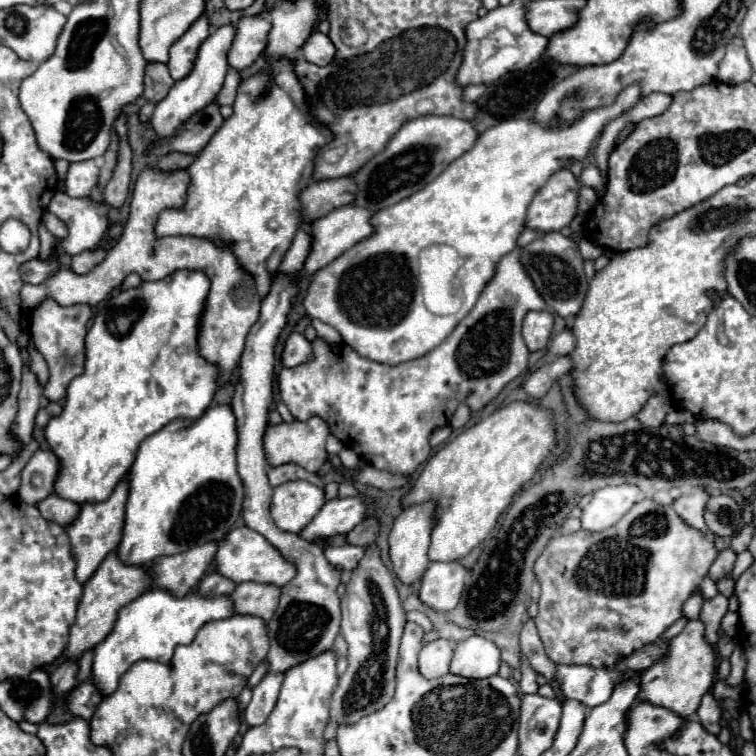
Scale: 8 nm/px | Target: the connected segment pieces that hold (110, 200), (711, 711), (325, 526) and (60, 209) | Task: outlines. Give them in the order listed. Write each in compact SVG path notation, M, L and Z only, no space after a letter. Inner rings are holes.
M125 114L115 122L115 130L117 130L117 134L121 134L121 154L119 154L119 164L113 172L113 178L101 194L101 202L105 202L107 206L111 206L115 210L119 210L125 204L125 198L127 198L127 192L129 192L131 148L127 144L127 124L125 122L127 122Z
M705 694L701 700L701 706L697 710L697 718L699 722L705 726L705 730L709 730L711 734L719 734L721 730L721 704L713 698L713 694Z
M335 496L321 508L321 514L317 514L317 518L313 518L309 526L305 526L301 538L313 542L319 538L331 538L335 534L347 534L365 516L367 516L367 500L363 496L351 496L351 498Z
M63 192L53 194L47 210L59 216L69 228L67 238L57 242L61 250L75 256L99 244L107 228L107 218L99 216L97 208L99 204L93 198L71 198Z

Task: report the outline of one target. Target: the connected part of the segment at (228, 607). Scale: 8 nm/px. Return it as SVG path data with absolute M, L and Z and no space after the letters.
M153 588L127 606L119 610L119 618L111 630L111 634L95 646L93 658L93 682L105 690L105 696L117 690L119 678L137 662L137 660L161 660L169 662L173 658L173 650L181 644L193 642L197 630L211 620L231 618L235 614L233 600L229 594L209 596L205 598L197 590L191 590L183 598L175 598L169 590Z

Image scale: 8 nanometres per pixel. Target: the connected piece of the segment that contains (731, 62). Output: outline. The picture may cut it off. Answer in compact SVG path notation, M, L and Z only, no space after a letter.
M733 38L727 46L727 54L719 64L719 80L735 86L735 84L743 84L751 78L753 70L749 66L747 54L745 54L745 46L741 42L741 38Z

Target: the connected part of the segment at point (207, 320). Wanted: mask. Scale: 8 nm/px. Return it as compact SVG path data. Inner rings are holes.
M145 168L135 184L131 214L127 226L121 234L121 240L107 252L105 260L97 264L89 274L73 274L69 270L59 270L53 278L43 284L23 284L21 300L25 310L37 308L43 300L53 298L59 306L73 304L99 304L113 288L117 288L127 274L137 272L143 280L161 280L173 274L179 268L203 270L211 278L211 292L207 298L205 314L201 318L199 330L199 350L201 356L209 362L217 362L221 366L221 384L229 380L231 370L237 366L241 358L241 350L245 346L245 336L251 326L259 318L261 298L257 294L257 286L253 276L239 264L231 246L223 246L217 240L195 238L195 236L155 236L155 222L161 210L167 208L183 208L189 188L189 172L183 170L155 170Z

